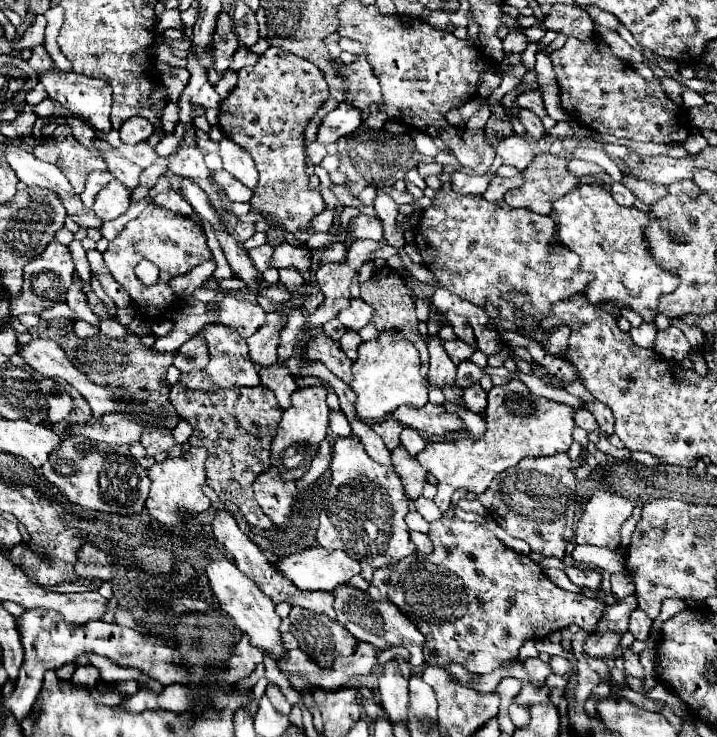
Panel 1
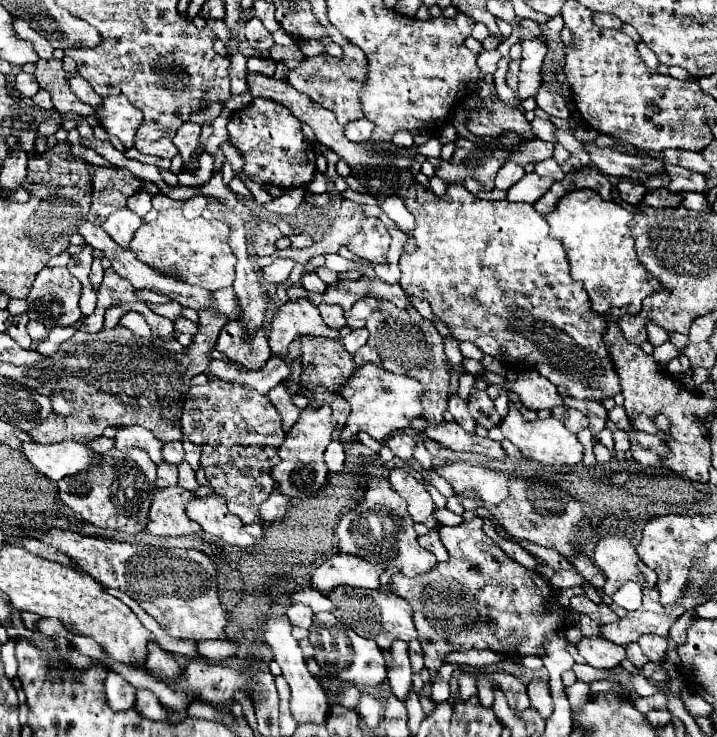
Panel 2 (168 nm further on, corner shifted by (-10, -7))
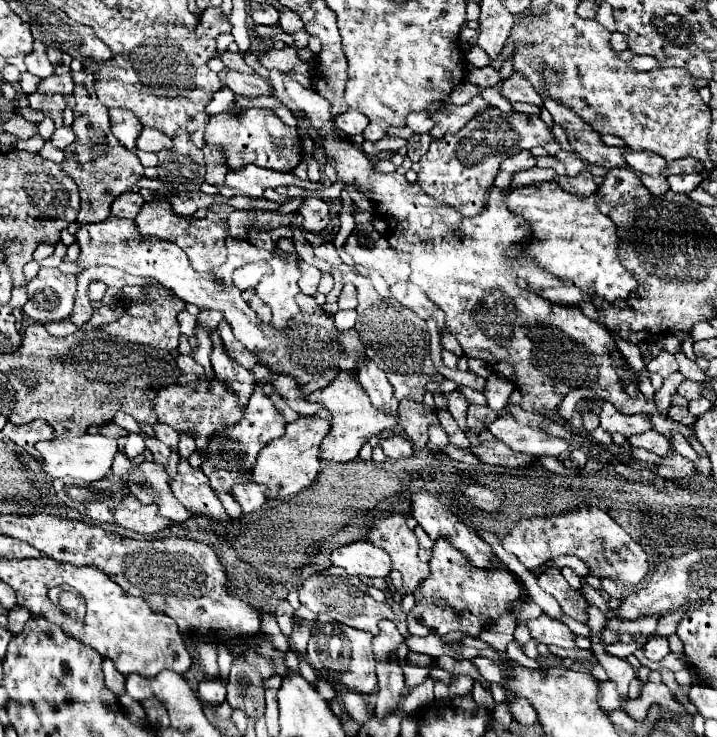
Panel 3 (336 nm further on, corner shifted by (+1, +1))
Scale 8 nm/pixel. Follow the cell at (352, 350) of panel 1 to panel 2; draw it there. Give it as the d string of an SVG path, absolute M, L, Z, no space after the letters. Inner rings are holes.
M363 345L363 347L353 355L353 359L355 359L355 363L358 366L363 365L364 363L379 363L377 351L375 351L373 347L369 347L369 345Z

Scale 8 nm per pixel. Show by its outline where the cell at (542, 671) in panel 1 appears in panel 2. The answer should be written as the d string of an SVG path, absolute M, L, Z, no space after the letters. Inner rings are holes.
M533 679L527 687L531 705L541 713L543 719L547 719L553 713L553 699L549 693L549 683L541 681L541 679Z

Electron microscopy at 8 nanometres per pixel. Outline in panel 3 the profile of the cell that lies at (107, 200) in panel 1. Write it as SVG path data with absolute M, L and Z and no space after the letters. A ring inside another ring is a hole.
M108 217L102 223L82 225L74 235L80 245L80 271L86 271L92 265L110 265L120 271L138 277L150 277L172 289L186 303L196 305L198 309L214 309L224 315L230 323L236 339L256 353L258 363L268 367L270 371L292 375L304 395L318 391L334 381L334 373L345 371L357 377L358 361L366 357L365 346L355 329L338 331L334 327L334 319L330 313L298 313L288 321L284 329L274 329L270 323L262 323L258 315L250 309L250 305L242 299L242 293L230 285L224 285L212 273L196 273L186 257L186 253L170 243L160 241L158 237L140 237L136 233L134 221L122 221L116 217Z

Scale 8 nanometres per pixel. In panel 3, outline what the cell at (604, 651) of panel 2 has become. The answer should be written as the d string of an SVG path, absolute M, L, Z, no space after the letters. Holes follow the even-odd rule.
M540 615L538 619L532 621L524 621L524 625L530 629L530 637L536 643L546 643L546 645L560 645L566 649L576 647L574 643L574 633L560 621L548 617L548 615Z

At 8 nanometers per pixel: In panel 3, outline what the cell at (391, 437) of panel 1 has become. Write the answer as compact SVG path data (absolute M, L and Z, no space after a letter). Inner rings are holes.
M388 435L382 439L382 449L386 457L390 459L402 459L402 457L414 457L416 449L404 435Z

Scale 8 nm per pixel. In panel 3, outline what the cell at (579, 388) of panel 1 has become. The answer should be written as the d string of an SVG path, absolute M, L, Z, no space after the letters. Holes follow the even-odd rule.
M646 431L646 433L642 433L642 435L628 437L628 443L630 443L632 447L642 447L642 449L646 449L646 451L652 451L652 453L656 453L656 455L660 455L660 457L666 457L668 453L674 451L672 445L670 445L670 441L668 441L664 435L656 433L656 431Z

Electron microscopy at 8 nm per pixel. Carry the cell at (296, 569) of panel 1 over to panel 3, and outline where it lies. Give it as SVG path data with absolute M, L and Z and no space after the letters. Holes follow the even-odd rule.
M358 541L338 547L332 555L332 563L346 569L348 575L356 577L388 577L392 561L388 553L370 541Z

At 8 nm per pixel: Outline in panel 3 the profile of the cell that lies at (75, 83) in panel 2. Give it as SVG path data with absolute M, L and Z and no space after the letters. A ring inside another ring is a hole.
M72 73L74 77L74 97L76 97L76 107L74 107L74 123L72 131L76 135L76 141L64 149L64 161L62 169L68 177L72 177L78 185L80 191L80 213L76 223L78 225L88 225L96 221L104 221L110 217L110 205L114 203L116 197L122 193L132 191L136 181L144 175L144 167L136 153L130 153L116 141L116 137L110 131L110 119L108 119L108 109L100 105L94 83L96 77L92 73Z

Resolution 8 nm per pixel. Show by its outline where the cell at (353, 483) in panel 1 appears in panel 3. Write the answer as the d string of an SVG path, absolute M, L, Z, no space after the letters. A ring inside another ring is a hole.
M390 513L378 519L368 535L368 541L392 555L392 565L402 573L402 579L406 583L406 587L402 587L406 595L414 593L428 577L428 563L422 563L418 559L418 539L414 531L406 527L406 519L398 513Z

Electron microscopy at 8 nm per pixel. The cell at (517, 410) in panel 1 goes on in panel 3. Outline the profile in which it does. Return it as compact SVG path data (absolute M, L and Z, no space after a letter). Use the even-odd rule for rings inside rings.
M502 415L488 426L489 431L513 451L530 453L534 457L560 457L570 449L564 439L546 435L528 425L518 425L512 415Z

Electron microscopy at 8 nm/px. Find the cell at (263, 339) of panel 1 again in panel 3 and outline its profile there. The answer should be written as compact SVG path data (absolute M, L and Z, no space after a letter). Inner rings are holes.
M276 253L268 259L268 265L270 273L256 285L256 295L272 309L272 325L284 329L288 319L300 311L294 299L300 293L296 285L300 279L300 267L298 263L288 263L286 253Z

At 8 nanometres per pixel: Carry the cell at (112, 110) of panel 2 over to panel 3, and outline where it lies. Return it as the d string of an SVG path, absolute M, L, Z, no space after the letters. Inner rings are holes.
M110 109L110 123L112 123L112 133L116 139L130 151L136 149L136 137L140 137L140 121L136 115L128 109Z

